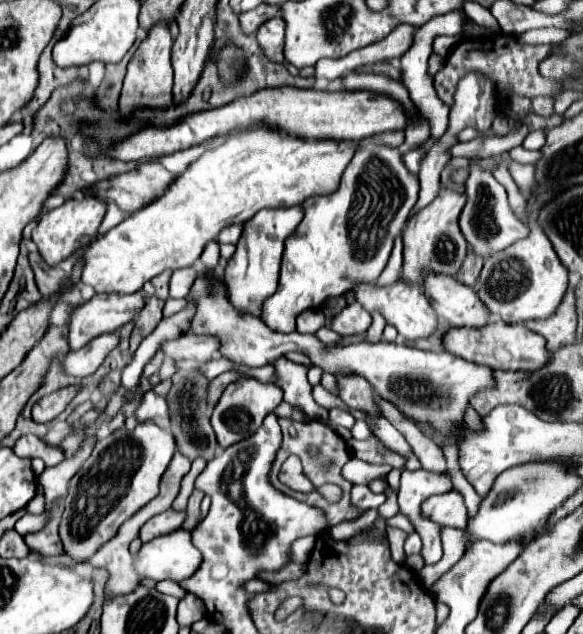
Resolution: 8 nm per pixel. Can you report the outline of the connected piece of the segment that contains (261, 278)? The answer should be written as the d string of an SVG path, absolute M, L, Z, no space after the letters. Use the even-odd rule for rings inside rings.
M303 206L265 208L243 224L243 234L237 242L237 250L233 258L227 262L225 270L225 284L229 290L229 298L237 308L243 308L259 316L261 302L269 294L273 294L273 290L277 290L277 274L283 254L283 242L289 238L289 234L293 234L301 218L303 218Z

